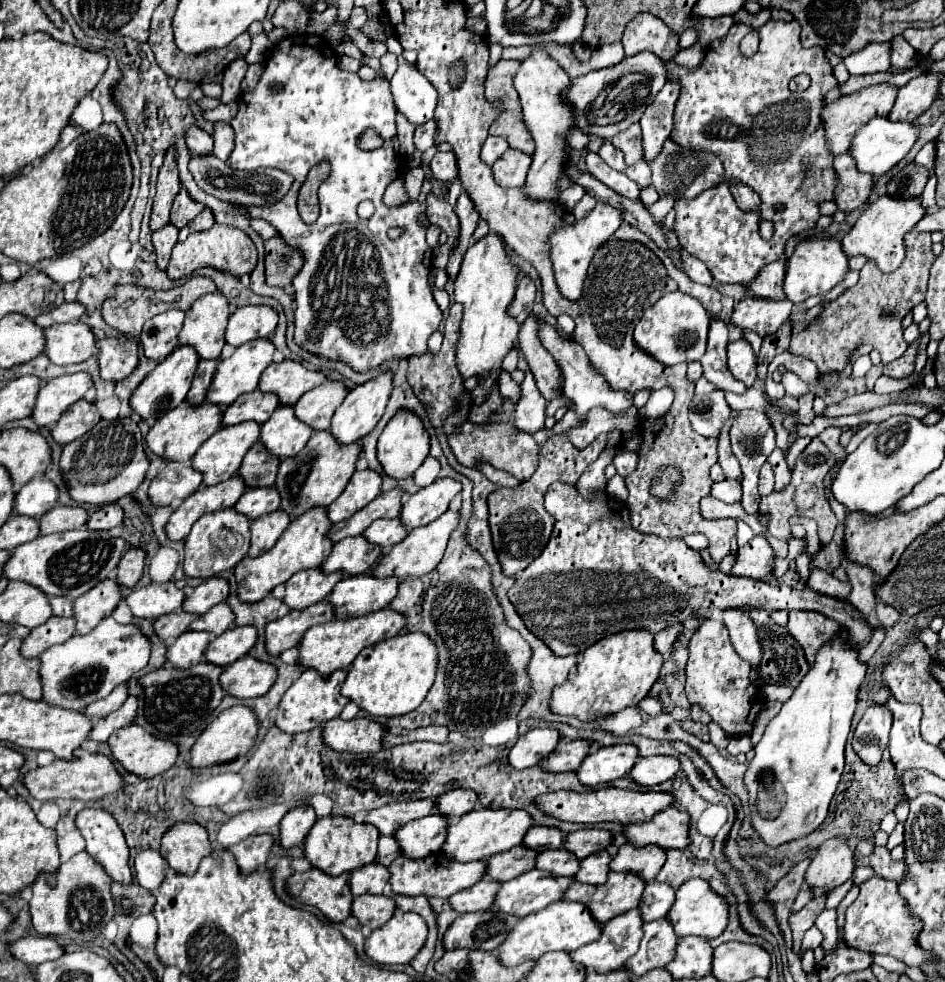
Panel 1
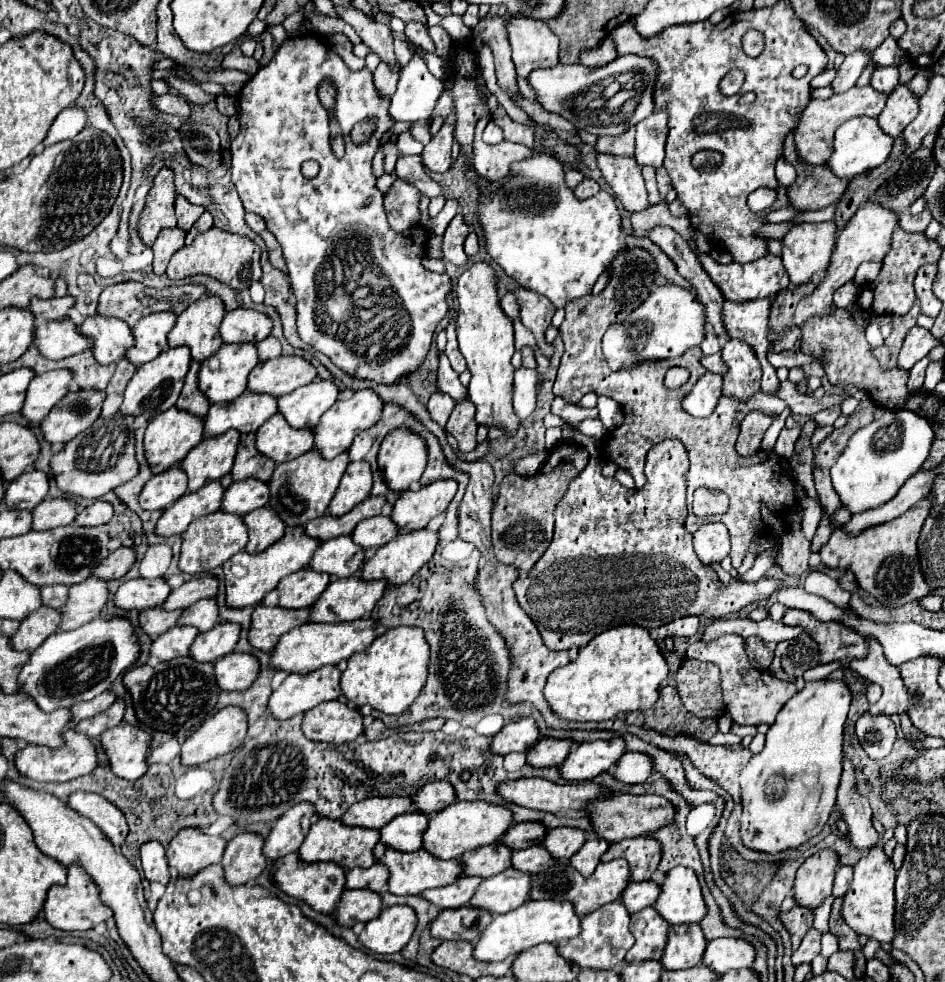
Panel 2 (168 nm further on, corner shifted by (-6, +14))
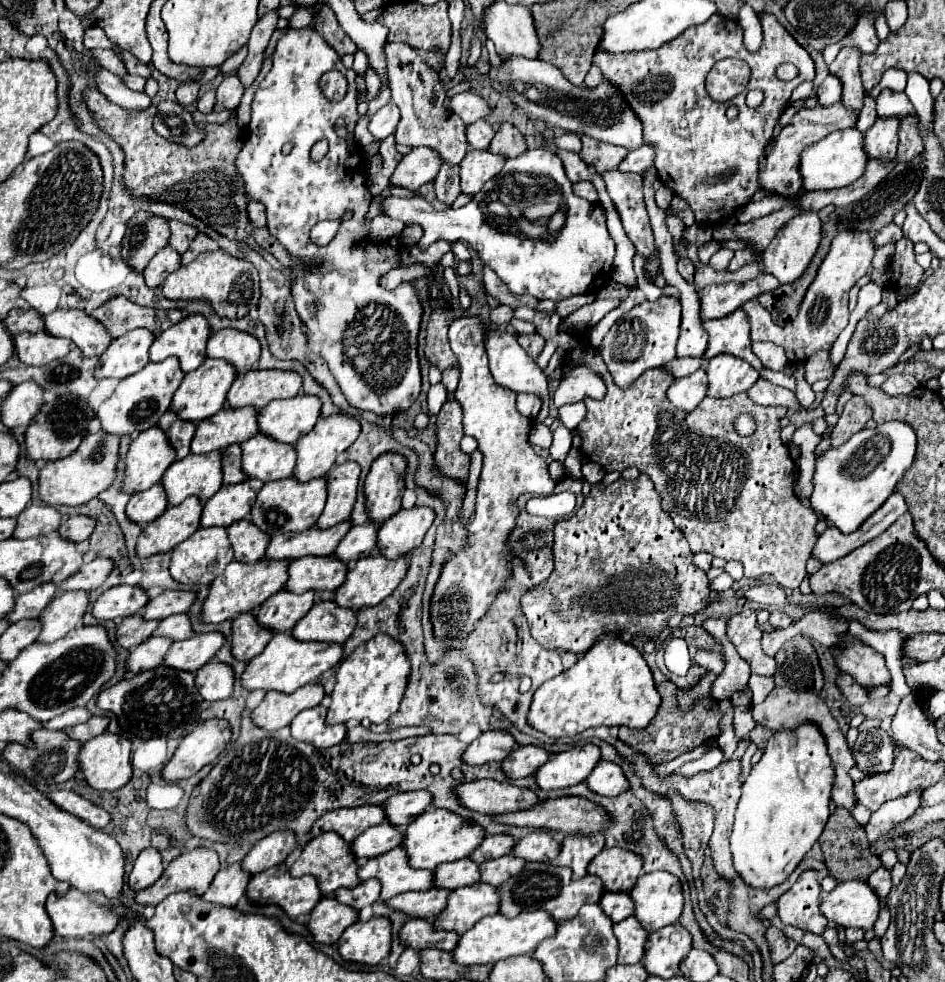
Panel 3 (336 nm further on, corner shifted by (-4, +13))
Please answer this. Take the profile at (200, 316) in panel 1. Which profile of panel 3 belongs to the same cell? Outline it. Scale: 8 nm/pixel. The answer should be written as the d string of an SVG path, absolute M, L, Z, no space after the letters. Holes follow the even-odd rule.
M202 313L188 315L156 337L150 347L150 361L164 361L176 355L184 373L194 371L206 359L206 341L210 333L212 329Z

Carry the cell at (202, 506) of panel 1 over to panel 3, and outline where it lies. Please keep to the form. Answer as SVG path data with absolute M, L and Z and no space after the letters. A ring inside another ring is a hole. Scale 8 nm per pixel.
M188 497L180 505L168 507L158 519L150 521L138 537L138 557L172 551L180 541L190 537L200 527L202 507L204 505L198 497Z

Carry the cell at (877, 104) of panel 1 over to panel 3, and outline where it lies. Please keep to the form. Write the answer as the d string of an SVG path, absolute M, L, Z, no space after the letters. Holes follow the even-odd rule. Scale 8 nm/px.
M842 101L834 103L834 105L828 105L828 107L814 107L814 109L800 109L792 123L786 125L778 139L768 147L768 151L764 153L764 159L760 161L760 185L762 189L768 189L768 191L776 191L784 197L790 197L794 193L798 193L802 189L802 177L798 173L798 157L802 155L802 149L806 149L808 145L824 139L828 133L836 131L836 129L846 129L846 127L854 127L856 125L856 119L858 119L858 113L850 113Z

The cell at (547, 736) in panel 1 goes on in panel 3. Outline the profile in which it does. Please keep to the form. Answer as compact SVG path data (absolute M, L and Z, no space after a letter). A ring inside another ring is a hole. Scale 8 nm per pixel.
M504 729L486 731L468 745L468 749L464 751L464 761L470 765L482 765L492 761L500 763L512 753L514 747L516 747L516 739L508 731Z

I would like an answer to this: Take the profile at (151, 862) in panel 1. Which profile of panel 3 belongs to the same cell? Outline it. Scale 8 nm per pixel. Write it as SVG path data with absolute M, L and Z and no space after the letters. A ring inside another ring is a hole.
M144 849L138 859L134 861L134 869L128 877L128 883L134 891L142 891L150 885L154 885L160 875L162 875L164 867L162 867L162 859L160 853L156 849Z

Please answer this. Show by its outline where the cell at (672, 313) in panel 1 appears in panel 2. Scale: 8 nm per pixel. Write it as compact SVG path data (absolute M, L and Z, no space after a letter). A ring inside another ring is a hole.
M666 284L662 288L652 288L650 296L626 318L626 322L614 322L602 340L604 356L608 366L618 372L622 368L632 368L640 362L656 362L666 358L676 358L692 346L700 346L706 334L704 306L698 302L696 294Z

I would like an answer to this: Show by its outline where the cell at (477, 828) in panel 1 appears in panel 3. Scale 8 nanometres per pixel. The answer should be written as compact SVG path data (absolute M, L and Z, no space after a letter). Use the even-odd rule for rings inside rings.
M430 807L422 815L418 815L406 827L404 835L406 835L404 847L408 849L410 865L416 869L436 869L442 863L468 857L486 839L486 831L482 825L464 821L458 813L450 813L448 809L438 809L438 807Z

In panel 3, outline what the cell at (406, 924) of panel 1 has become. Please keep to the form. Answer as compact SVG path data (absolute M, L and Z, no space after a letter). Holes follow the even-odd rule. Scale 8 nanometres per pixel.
M384 917L356 921L340 937L340 953L348 961L378 965L390 955L392 925Z

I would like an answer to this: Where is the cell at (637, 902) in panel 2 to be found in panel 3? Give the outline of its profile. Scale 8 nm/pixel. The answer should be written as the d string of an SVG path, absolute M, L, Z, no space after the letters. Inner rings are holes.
M604 893L600 907L614 923L634 915L634 901L630 901L630 893Z

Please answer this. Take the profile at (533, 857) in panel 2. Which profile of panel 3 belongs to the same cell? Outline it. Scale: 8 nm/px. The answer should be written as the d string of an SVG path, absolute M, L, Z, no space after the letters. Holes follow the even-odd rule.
M504 855L498 859L484 861L480 865L482 881L498 887L498 885L502 885L502 881L508 881L510 877L516 877L518 873L522 873L522 865L526 865L526 861L522 861L514 855Z

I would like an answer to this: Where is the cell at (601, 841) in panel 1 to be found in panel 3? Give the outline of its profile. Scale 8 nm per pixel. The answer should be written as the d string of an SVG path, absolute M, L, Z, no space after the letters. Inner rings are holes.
M536 831L530 833L528 837L520 839L512 851L512 855L522 857L526 861L542 861L542 863L550 863L554 859L554 855L558 855L558 849L562 843L556 841L548 831Z

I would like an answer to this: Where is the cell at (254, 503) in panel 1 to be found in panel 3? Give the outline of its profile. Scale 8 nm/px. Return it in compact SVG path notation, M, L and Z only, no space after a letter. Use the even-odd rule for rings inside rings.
M248 481L236 485L222 485L222 489L218 489L218 493L204 503L200 525L228 527L234 521L248 517L254 501L256 501L256 491L248 485Z

